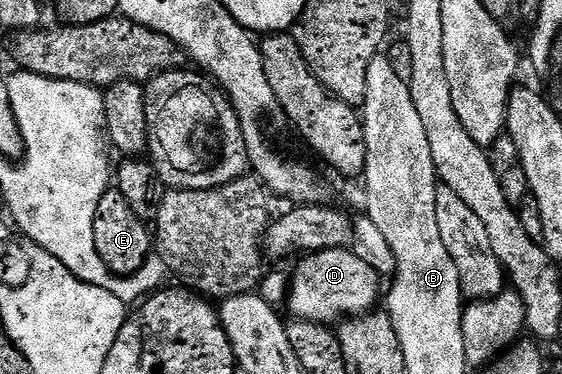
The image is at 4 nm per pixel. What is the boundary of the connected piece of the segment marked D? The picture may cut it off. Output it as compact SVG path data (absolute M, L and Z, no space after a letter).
M340 247L329 251L318 251L305 254L300 261L296 272L292 275L292 288L288 291L288 307L293 311L293 316L296 319L305 319L311 323L336 325L345 319L369 314L379 304L376 303L379 299L381 302L382 287L380 291L380 283L382 283L382 276L374 269L370 269L370 265L366 265L366 261L362 261L362 257L358 257L355 250Z

